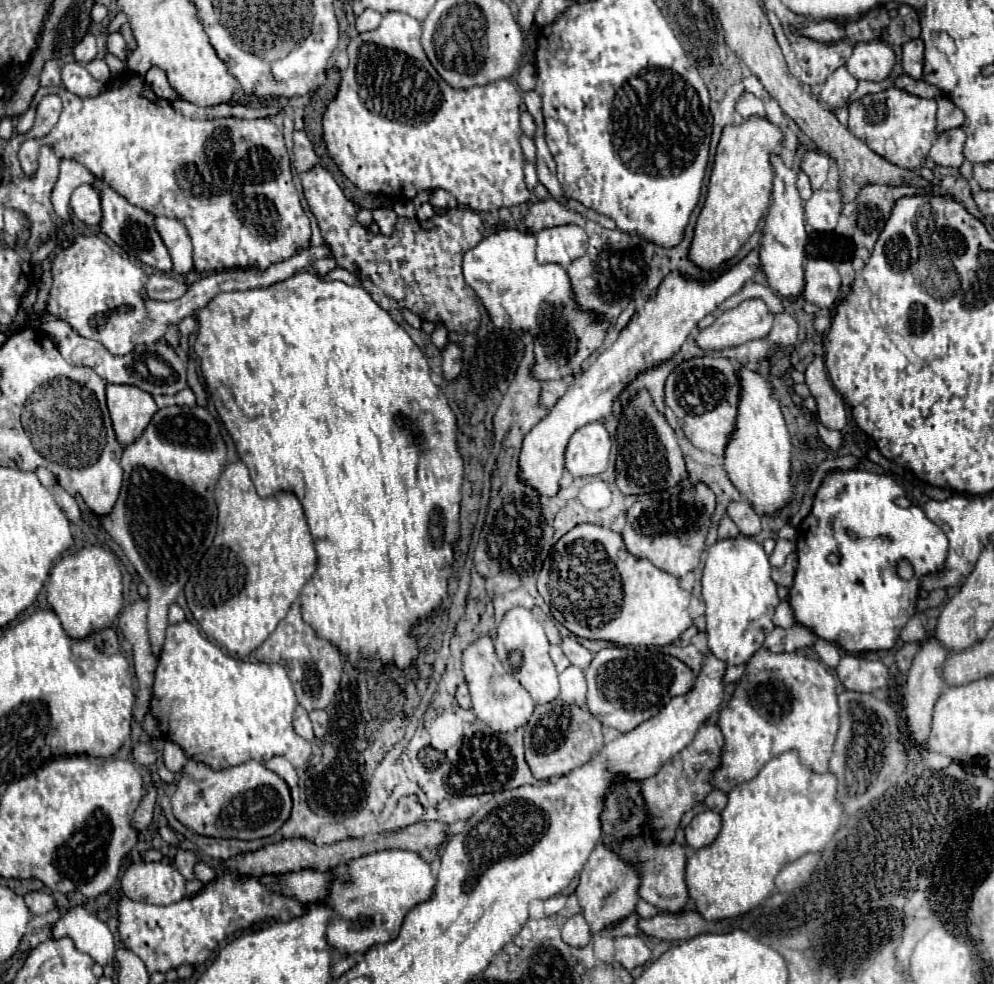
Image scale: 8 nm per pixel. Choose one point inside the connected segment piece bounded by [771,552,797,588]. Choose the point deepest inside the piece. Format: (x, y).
(783, 576)

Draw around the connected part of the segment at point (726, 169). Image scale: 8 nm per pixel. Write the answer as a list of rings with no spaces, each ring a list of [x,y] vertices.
[[[749,116],[739,126],[723,128],[707,200],[697,220],[695,238],[689,252],[689,258],[699,268],[715,270],[719,264],[733,258],[755,232],[759,218],[771,204],[771,186],[775,176],[775,170],[771,170],[771,154],[783,140],[783,128],[761,116]]]

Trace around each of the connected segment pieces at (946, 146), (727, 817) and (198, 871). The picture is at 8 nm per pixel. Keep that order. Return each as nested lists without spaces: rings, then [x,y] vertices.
[[[953,128],[943,132],[933,148],[931,148],[931,158],[939,166],[949,166],[949,168],[959,168],[963,164],[963,144],[965,144],[965,132],[961,128]]]
[[[795,750],[769,760],[753,780],[743,782],[729,792],[729,802],[721,812],[721,834],[713,844],[697,850],[687,860],[685,880],[689,896],[697,904],[697,912],[707,920],[721,920],[745,914],[765,902],[775,892],[773,878],[777,872],[787,862],[795,862],[809,852],[821,852],[839,830],[843,814],[845,808],[837,800],[835,774],[815,774],[813,770],[807,770],[807,766],[799,762],[799,754],[795,754]]]
[[[199,862],[199,864],[195,864],[195,876],[203,884],[209,884],[209,882],[213,882],[217,878],[217,872],[215,872],[215,868],[209,868],[209,866],[205,866],[205,864]]]

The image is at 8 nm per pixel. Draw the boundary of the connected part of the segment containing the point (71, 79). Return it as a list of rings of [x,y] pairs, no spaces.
[[[67,62],[63,64],[61,68],[61,80],[63,80],[63,86],[77,94],[77,96],[91,96],[91,94],[97,94],[105,84],[97,82],[87,70],[85,66],[81,66],[79,62]]]

